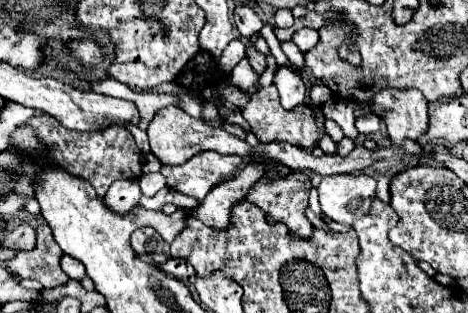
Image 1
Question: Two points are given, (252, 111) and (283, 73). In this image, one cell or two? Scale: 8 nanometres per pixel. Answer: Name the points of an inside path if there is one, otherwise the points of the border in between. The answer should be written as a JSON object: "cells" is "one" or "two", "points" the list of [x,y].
{"cells":"two","points":[[273,84],[275,84],[277,90],[279,91],[280,103],[283,105],[283,108],[285,110],[294,110],[297,106],[304,104]]}

